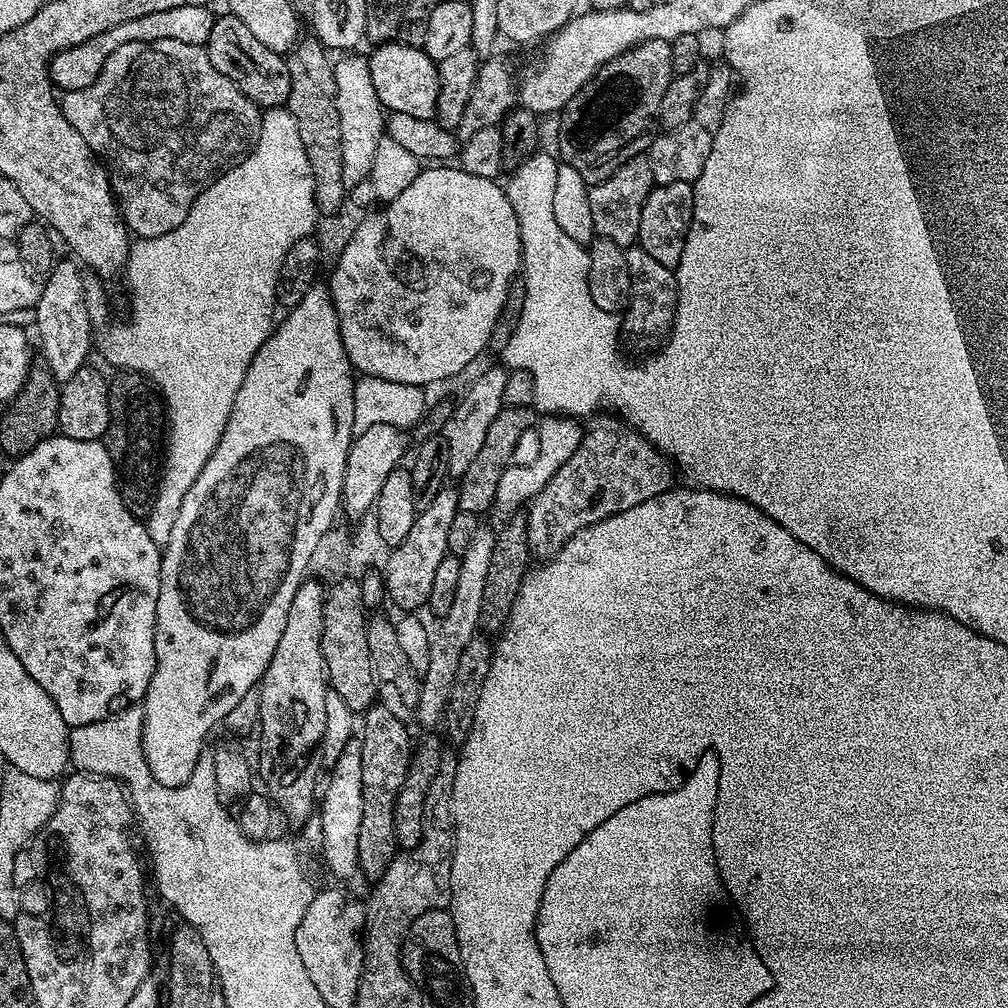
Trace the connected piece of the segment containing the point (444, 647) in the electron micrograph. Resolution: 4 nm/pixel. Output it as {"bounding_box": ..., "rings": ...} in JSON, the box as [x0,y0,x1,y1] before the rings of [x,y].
{"bounding_box":[415,530,497,728],"rings":[[[487,530],[474,534],[470,546],[461,556],[458,572],[457,593],[454,594],[453,605],[450,606],[448,615],[441,619],[442,628],[436,638],[430,642],[430,661],[421,677],[421,689],[415,708],[415,723],[430,728],[436,725],[445,715],[444,706],[451,701],[454,678],[457,677],[459,659],[466,650],[466,645],[479,631],[482,618],[482,597],[486,586],[487,571],[496,545],[497,535]]]}

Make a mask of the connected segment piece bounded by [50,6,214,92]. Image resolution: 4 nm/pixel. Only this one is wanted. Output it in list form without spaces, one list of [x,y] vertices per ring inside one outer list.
[[[174,6],[174,10],[162,10],[159,14],[145,14],[142,18],[130,18],[126,22],[122,22],[118,26],[114,26],[110,30],[106,30],[102,34],[98,34],[94,38],[82,42],[78,46],[57,52],[50,61],[52,83],[57,89],[64,92],[82,90],[86,86],[90,86],[94,82],[94,78],[98,78],[98,74],[102,74],[102,66],[106,62],[106,58],[110,58],[110,54],[114,54],[114,50],[118,50],[118,46],[126,46],[130,42],[177,40],[178,42],[186,42],[187,44],[207,45],[214,19],[213,13],[210,14],[208,11],[209,9],[205,6]]]

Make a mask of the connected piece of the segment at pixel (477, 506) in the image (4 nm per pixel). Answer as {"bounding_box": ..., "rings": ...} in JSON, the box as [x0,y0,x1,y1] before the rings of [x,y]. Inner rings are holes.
{"bounding_box":[456,406,533,518],"rings":[[[505,406],[501,408],[498,418],[494,418],[494,422],[490,422],[490,430],[486,430],[486,439],[482,441],[482,447],[479,448],[474,462],[470,462],[466,474],[458,477],[456,493],[458,494],[460,511],[469,512],[480,518],[483,517],[483,512],[488,512],[491,508],[494,508],[496,495],[498,494],[498,482],[502,479],[502,474],[506,474],[506,470],[512,467],[514,463],[512,455],[515,454],[520,439],[528,431],[530,431],[529,433],[533,431],[532,412],[531,407],[514,408]]]}

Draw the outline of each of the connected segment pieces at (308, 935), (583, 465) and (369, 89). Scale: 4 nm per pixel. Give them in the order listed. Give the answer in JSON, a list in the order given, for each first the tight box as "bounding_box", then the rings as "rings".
[{"bounding_box":[296,890,367,998],"rings":[[[340,890],[317,891],[296,927],[298,958],[317,987],[319,996],[346,998],[346,992],[357,990],[363,977],[364,956],[362,931],[367,921],[365,905]]]},{"bounding_box":[526,415,674,558],"rings":[[[611,415],[603,416],[599,417],[601,420],[592,429],[589,427],[585,431],[578,450],[570,454],[562,470],[558,470],[558,474],[550,478],[550,482],[541,490],[539,496],[531,501],[530,509],[532,510],[529,513],[527,511],[526,514],[528,546],[535,555],[537,552],[538,555],[544,556],[540,558],[551,557],[569,538],[578,535],[584,528],[594,526],[622,510],[630,510],[673,487],[674,468],[669,457],[653,448],[645,436],[639,435],[636,429],[625,423],[623,419],[613,418]]]},{"bounding_box":[334,54,386,186],"rings":[[[348,54],[345,60],[336,60],[334,86],[336,87],[336,113],[342,130],[342,178],[351,186],[368,177],[374,162],[378,142],[386,134],[386,109],[380,105],[374,90],[374,78],[370,78],[370,66],[362,55]]]}]

